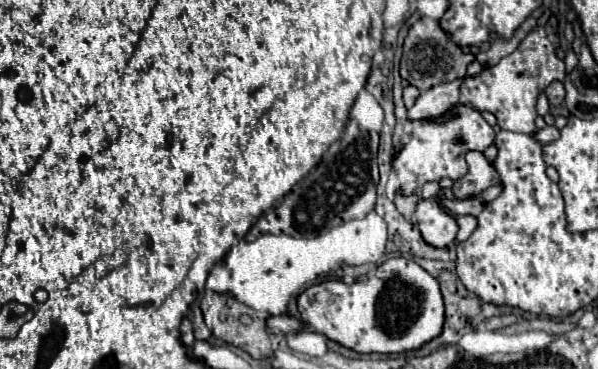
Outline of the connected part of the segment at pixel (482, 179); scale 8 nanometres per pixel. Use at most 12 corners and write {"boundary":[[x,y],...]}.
{"boundary":[[483,153],[467,155],[469,175],[455,181],[453,193],[477,195],[499,183]]}

